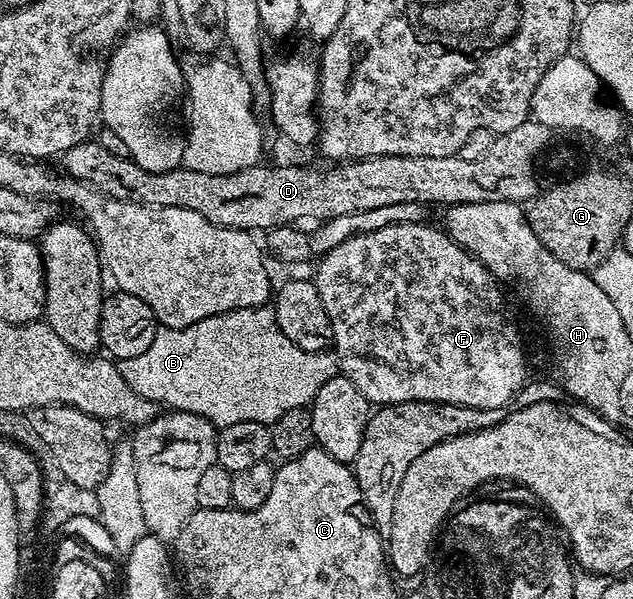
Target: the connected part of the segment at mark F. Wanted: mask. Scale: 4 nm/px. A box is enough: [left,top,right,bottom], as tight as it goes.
[313,224,527,412]

